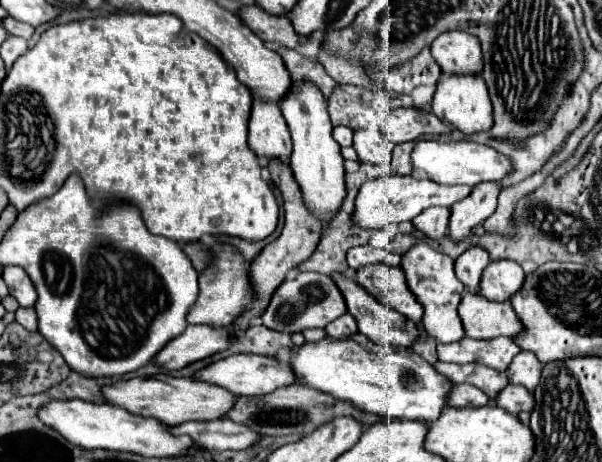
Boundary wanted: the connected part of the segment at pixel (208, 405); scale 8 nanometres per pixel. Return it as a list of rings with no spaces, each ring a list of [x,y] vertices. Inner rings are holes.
[[[168,374],[122,380],[122,382],[102,388],[102,392],[110,404],[120,406],[120,408],[140,414],[140,416],[158,418],[160,422],[164,422],[168,426],[178,426],[178,424],[184,424],[190,420],[206,422],[206,420],[222,418],[224,412],[228,412],[228,408],[232,408],[232,400],[236,400],[236,396],[232,392],[228,392],[226,388],[216,388],[214,384],[204,384],[202,380],[192,380],[192,378],[174,378]]]

